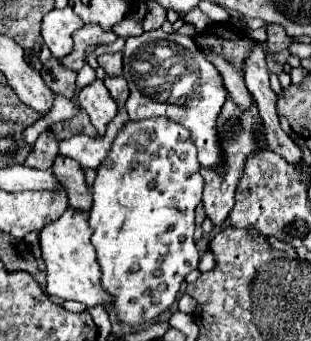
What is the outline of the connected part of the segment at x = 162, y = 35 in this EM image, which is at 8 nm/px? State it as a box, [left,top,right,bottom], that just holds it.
[124,28,226,170]

